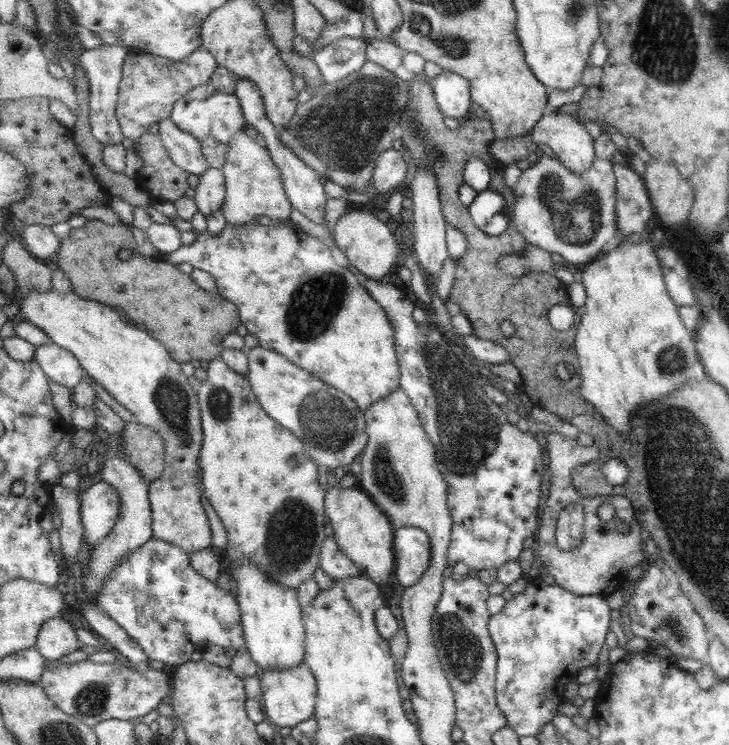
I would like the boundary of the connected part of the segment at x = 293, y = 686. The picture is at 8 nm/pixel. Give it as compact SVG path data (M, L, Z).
M306 662L291 669L263 670L260 679L263 689L262 710L271 725L293 728L314 717L318 701L318 682Z

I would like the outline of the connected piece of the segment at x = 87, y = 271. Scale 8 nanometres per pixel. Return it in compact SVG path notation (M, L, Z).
M90 219L82 227L72 228L71 234L60 243L57 264L71 282L77 296L85 300L96 300L113 308L120 307L133 324L144 327L149 335L163 343L165 349L177 362L189 363L198 359L204 364L221 358L225 338L236 333L241 325L240 310L236 304L220 296L219 292L209 292L197 286L191 275L181 272L180 267L160 258L143 256L137 250L136 236L123 222L114 225L101 220Z

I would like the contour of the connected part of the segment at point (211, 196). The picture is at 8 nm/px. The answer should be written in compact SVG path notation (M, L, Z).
M209 167L199 177L194 199L205 216L209 217L222 208L226 197L226 178L221 168Z

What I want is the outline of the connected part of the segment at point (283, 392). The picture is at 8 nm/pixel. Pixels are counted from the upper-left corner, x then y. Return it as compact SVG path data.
M257 346L248 353L248 361L252 391L260 400L261 407L267 411L270 418L292 430L292 434L296 434L297 438L305 443L306 450L318 465L335 470L335 468L343 468L345 464L353 464L353 460L357 459L357 456L361 456L359 454L364 452L369 440L369 435L365 430L366 412L361 411L358 404L348 394L331 386L324 379L314 375L312 371L297 366L296 363L291 362L275 350Z

